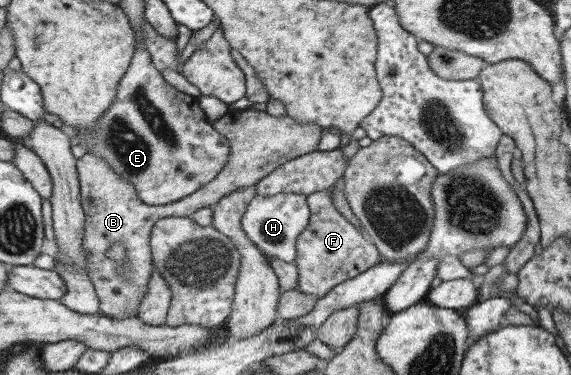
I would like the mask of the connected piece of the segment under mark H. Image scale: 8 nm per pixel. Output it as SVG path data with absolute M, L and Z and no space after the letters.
M281 192L271 196L255 195L246 206L240 224L250 242L266 257L292 263L295 259L296 237L305 229L310 210L304 194Z

